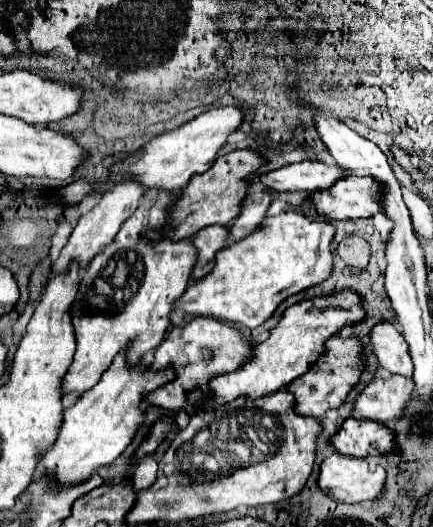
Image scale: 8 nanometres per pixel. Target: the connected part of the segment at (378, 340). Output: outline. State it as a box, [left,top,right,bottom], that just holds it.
[369,320,413,376]

